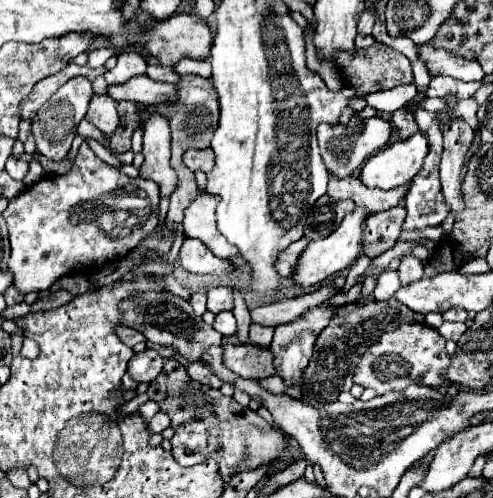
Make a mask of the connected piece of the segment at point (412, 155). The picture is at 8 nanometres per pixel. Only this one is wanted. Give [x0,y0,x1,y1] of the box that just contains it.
[360,131,428,191]

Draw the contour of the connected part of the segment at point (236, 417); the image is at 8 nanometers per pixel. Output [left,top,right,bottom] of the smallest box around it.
[148,359,288,479]

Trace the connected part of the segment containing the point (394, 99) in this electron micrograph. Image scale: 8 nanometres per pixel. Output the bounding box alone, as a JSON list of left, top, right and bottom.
[366,85,416,113]

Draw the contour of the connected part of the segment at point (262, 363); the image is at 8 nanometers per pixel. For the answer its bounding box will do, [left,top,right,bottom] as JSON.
[224,343,276,379]

